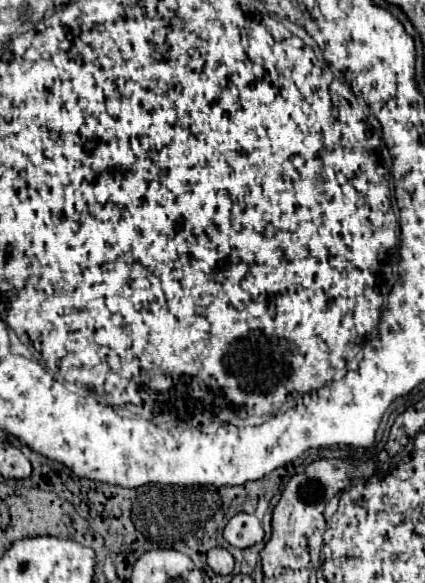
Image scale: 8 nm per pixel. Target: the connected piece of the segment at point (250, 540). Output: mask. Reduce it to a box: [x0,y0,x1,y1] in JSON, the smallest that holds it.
[223,512,263,548]

